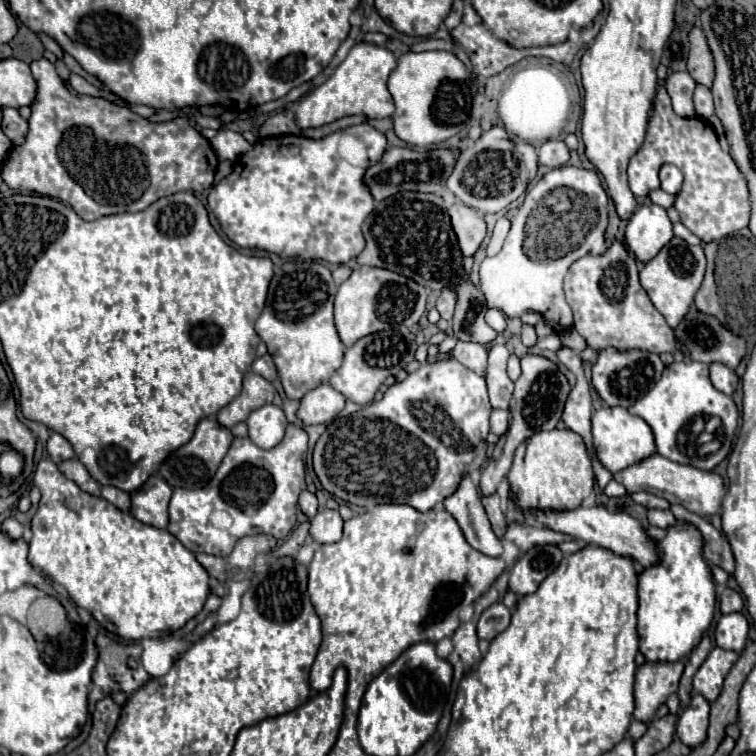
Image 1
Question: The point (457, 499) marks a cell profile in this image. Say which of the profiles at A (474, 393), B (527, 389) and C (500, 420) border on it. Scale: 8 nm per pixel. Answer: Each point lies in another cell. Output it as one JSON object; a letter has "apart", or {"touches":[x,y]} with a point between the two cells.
{"A":{"touches":[456,488]},"B":{"touches":[477,488]},"C":"apart"}

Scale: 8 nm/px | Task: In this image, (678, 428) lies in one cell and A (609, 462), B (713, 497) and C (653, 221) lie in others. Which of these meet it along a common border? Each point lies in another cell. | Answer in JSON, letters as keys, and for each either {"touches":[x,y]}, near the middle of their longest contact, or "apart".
{"A":{"touches":[647,424]},"B":{"touches":[683,463]},"C":"apart"}

